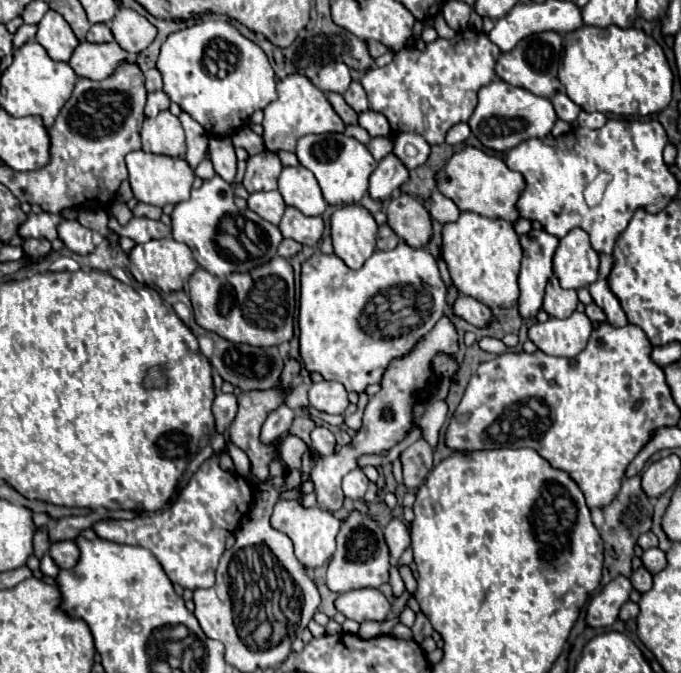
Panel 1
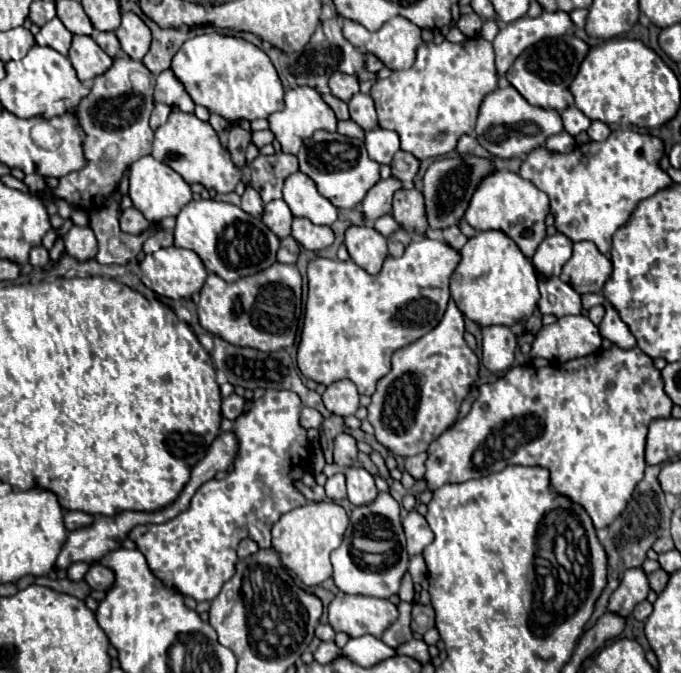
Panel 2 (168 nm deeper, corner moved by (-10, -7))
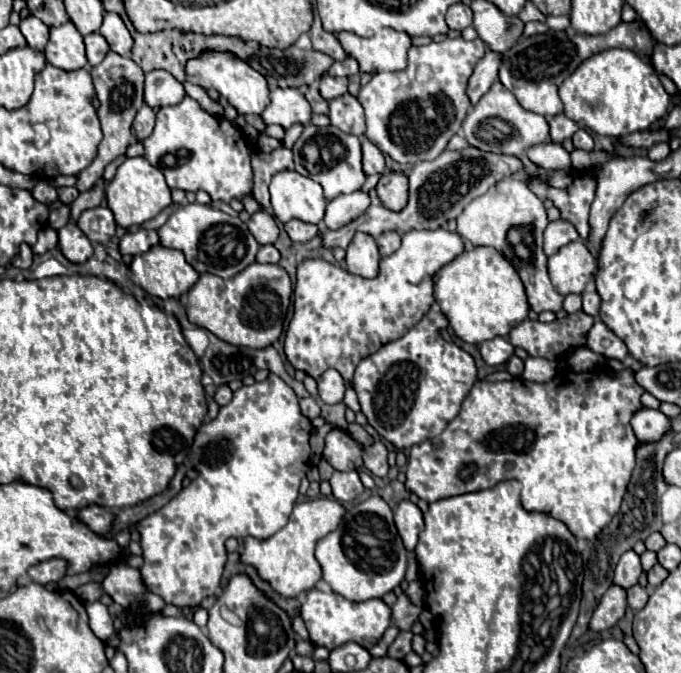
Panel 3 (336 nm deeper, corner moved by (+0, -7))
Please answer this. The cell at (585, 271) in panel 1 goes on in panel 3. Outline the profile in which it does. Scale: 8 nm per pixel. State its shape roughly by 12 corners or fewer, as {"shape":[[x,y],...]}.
{"shape":[[580,240],[548,258],[560,294],[582,294],[598,264]]}

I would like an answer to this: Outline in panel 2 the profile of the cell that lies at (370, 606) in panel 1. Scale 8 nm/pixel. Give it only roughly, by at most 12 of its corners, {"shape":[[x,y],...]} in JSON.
{"shape":[[336,594],[328,624],[382,638],[398,618],[390,600]]}

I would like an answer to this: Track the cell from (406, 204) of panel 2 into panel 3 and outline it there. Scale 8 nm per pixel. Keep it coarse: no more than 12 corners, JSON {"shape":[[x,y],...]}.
{"shape":[[386,172],[376,192],[388,210],[408,202],[408,178]]}

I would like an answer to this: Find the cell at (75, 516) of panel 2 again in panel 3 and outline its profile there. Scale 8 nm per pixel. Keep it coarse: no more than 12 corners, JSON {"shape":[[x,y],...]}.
{"shape":[[86,506],[76,518],[96,534],[110,530],[114,512]]}

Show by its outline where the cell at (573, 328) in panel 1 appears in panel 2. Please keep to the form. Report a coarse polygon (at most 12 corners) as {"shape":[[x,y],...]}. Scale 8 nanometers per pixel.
{"shape":[[582,314],[544,326],[532,354],[562,364],[600,350]]}

